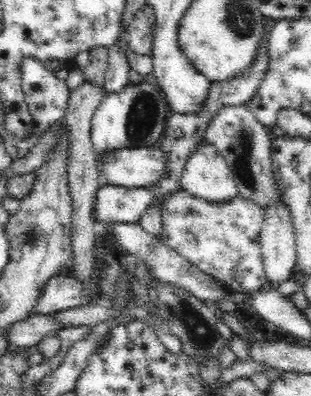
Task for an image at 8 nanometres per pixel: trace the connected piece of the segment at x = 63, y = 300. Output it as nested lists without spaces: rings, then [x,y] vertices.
[[[54,276],[40,290],[32,314],[54,315],[85,303],[88,303],[88,298],[82,294],[80,284],[73,277]]]

